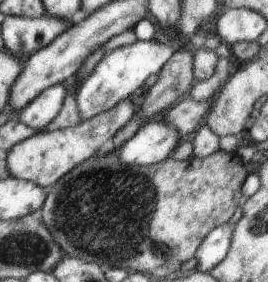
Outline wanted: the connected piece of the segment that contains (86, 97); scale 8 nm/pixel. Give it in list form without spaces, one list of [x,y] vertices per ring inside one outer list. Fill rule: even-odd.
[[[161,37],[152,40],[136,40],[134,43],[116,48],[113,51],[106,52],[105,56],[95,65],[93,72],[84,79],[80,86],[79,93],[75,95],[78,107],[83,117],[83,121],[98,115],[99,113],[112,109],[116,104],[126,98],[130,98],[131,94],[142,87],[146,79],[150,75],[156,75],[164,67],[164,64],[172,57],[175,52],[170,41],[164,40]]]

